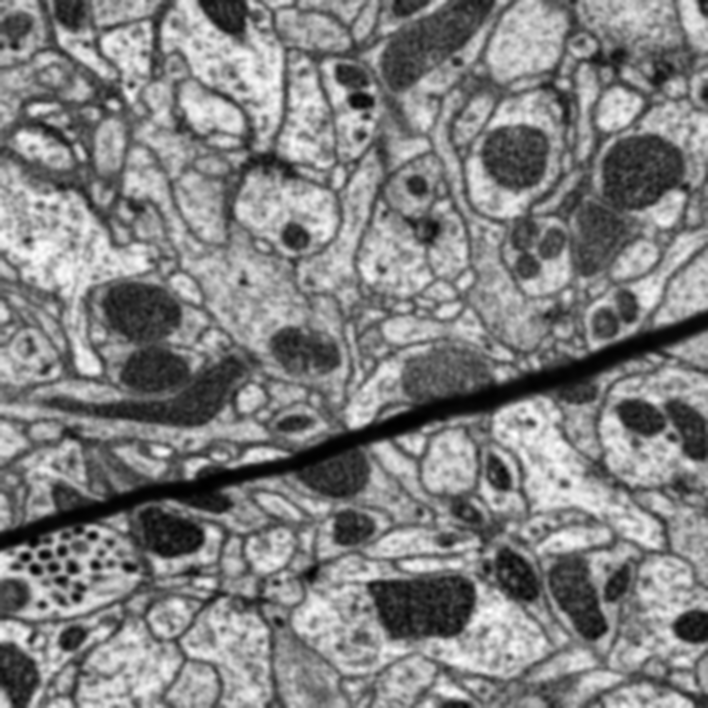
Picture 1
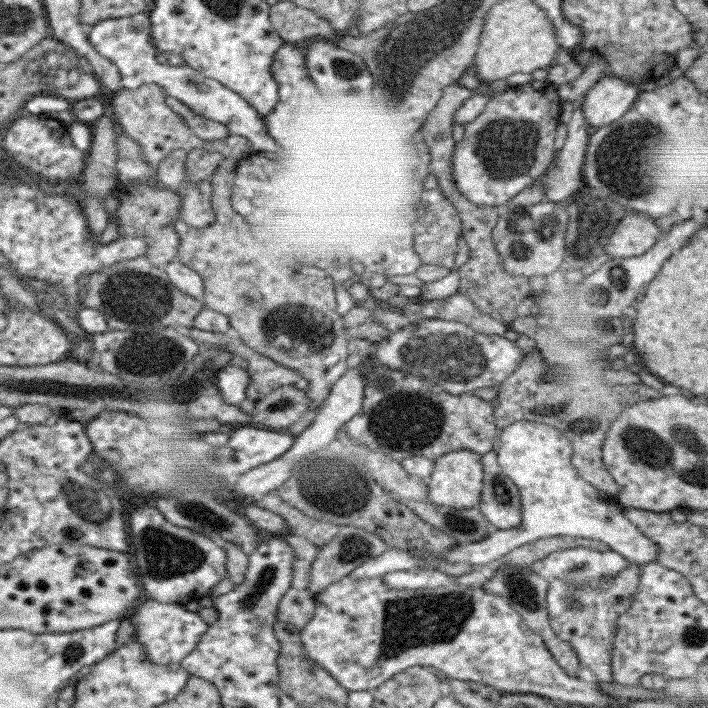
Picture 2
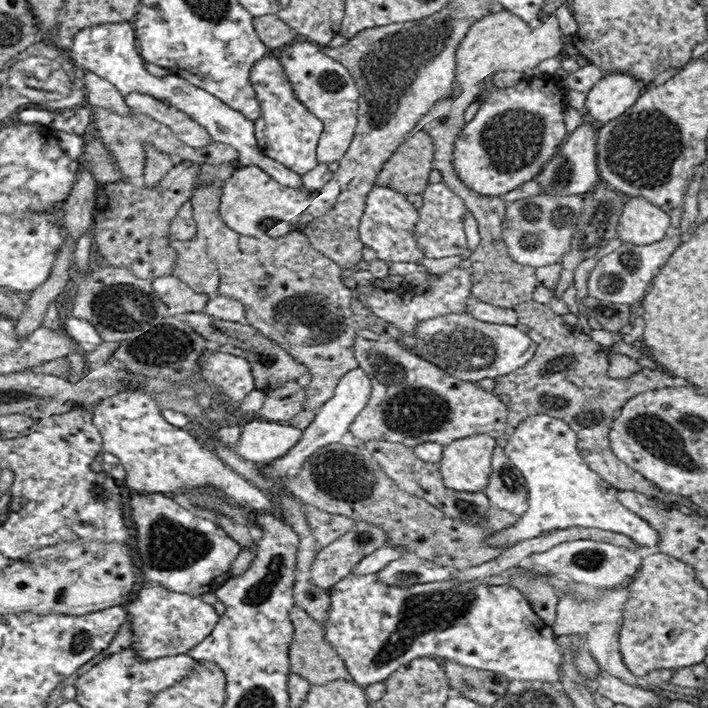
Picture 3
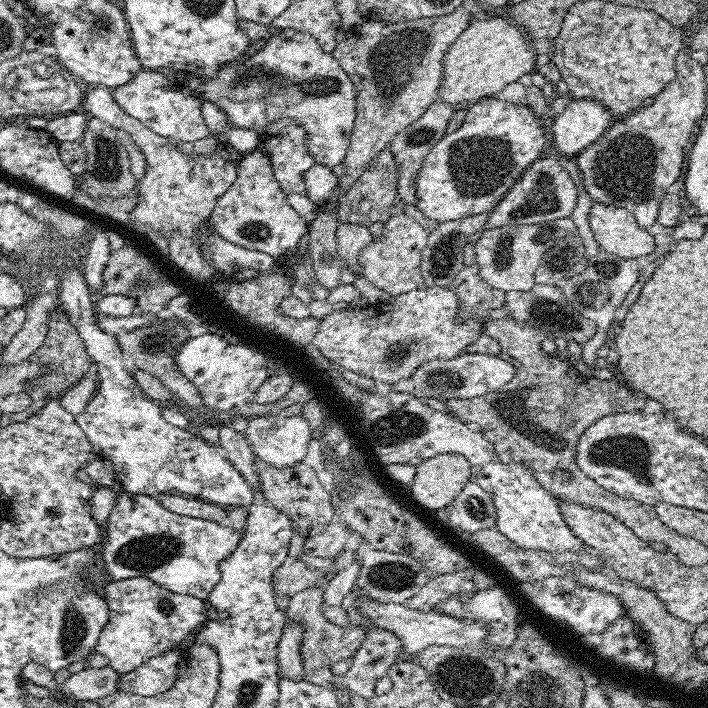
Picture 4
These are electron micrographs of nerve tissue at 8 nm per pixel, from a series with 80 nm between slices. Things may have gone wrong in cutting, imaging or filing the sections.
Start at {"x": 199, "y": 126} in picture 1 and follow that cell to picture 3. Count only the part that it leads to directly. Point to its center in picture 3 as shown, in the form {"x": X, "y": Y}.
{"x": 108, "y": 51}

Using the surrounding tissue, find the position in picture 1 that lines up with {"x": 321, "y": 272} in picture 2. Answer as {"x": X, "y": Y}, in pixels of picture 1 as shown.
{"x": 327, "y": 292}

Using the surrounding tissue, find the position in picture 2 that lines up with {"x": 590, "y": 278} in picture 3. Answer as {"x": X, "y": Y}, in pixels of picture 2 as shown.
{"x": 578, "y": 288}

